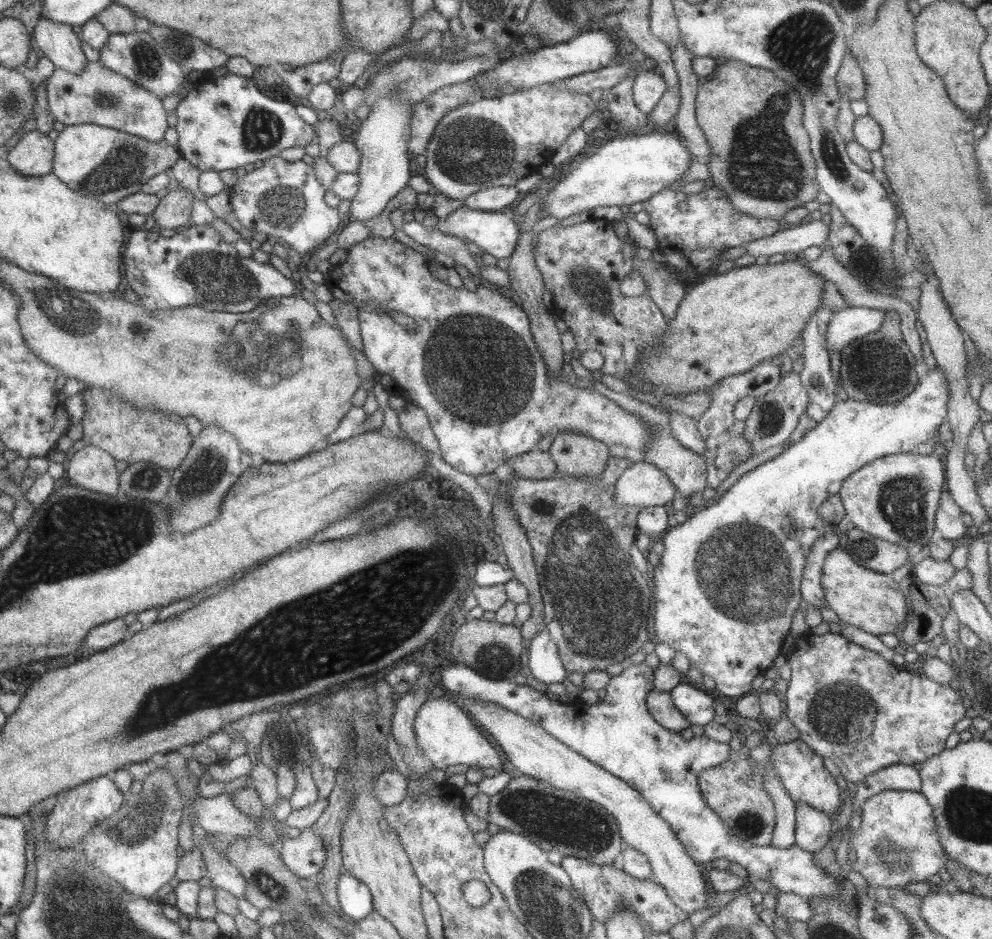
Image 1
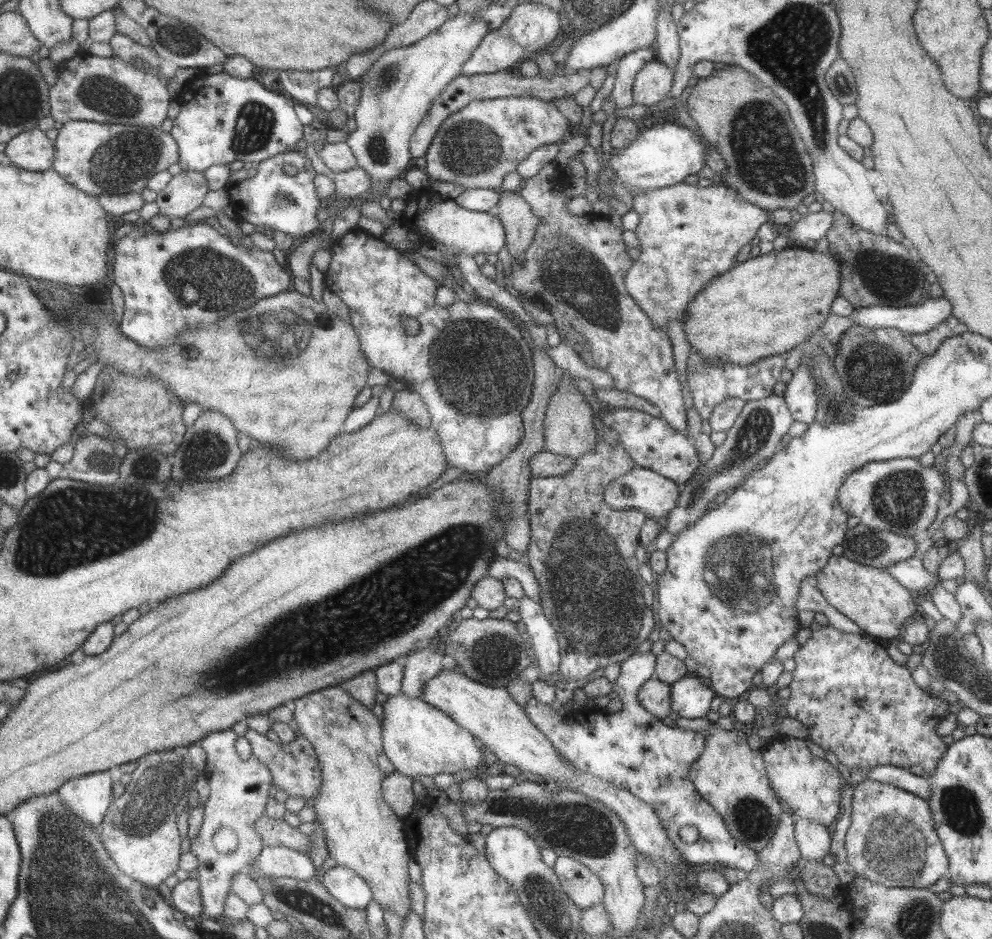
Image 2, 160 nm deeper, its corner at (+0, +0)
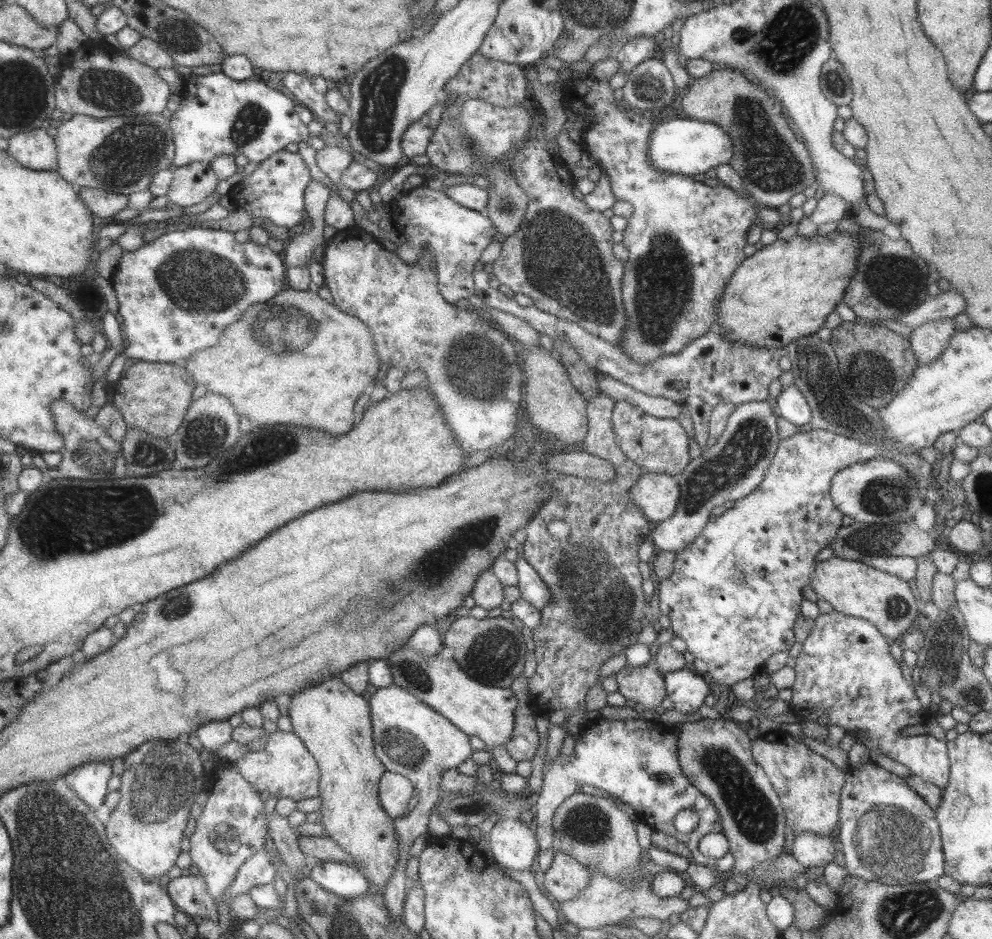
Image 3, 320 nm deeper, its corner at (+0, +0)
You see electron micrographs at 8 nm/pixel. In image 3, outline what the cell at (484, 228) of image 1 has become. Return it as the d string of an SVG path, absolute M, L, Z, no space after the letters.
M425 181L419 186L402 192L401 197L395 199L393 208L392 228L397 239L405 238L404 244L397 244L396 256L405 264L415 264L423 250L433 256L435 271L437 274L438 292L445 299L445 302L455 305L457 300L473 295L472 274L475 262L479 261L481 252L492 241L491 236L495 234L496 228L487 218L484 212L469 210L456 202L453 202L442 190L428 188Z

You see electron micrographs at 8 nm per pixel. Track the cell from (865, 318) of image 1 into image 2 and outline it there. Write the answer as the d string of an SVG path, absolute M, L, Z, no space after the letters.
M924 297L922 303L898 308L862 307L853 310L849 316L853 327L896 329L908 335L925 333L948 317L951 317L951 304L943 297Z

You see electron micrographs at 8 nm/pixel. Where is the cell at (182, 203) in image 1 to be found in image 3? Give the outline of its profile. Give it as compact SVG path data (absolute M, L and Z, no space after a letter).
M195 161L183 166L177 167L172 172L172 179L167 189L168 206L177 204L182 208L201 202L206 196L209 196L217 186L218 178L210 167L210 163Z

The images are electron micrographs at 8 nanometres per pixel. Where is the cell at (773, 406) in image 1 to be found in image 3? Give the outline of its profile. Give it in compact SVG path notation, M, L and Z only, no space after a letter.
M744 402L734 406L724 431L715 444L701 450L700 456L689 459L676 476L679 487L678 503L671 518L652 526L649 540L659 551L679 552L687 548L705 527L711 508L721 506L725 500L736 501L747 496L761 481L773 460L778 442L772 402Z

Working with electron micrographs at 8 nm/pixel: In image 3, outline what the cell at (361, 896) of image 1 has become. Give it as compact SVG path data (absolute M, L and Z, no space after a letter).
M312 862L309 878L327 892L339 896L356 897L369 891L361 872L341 862Z

